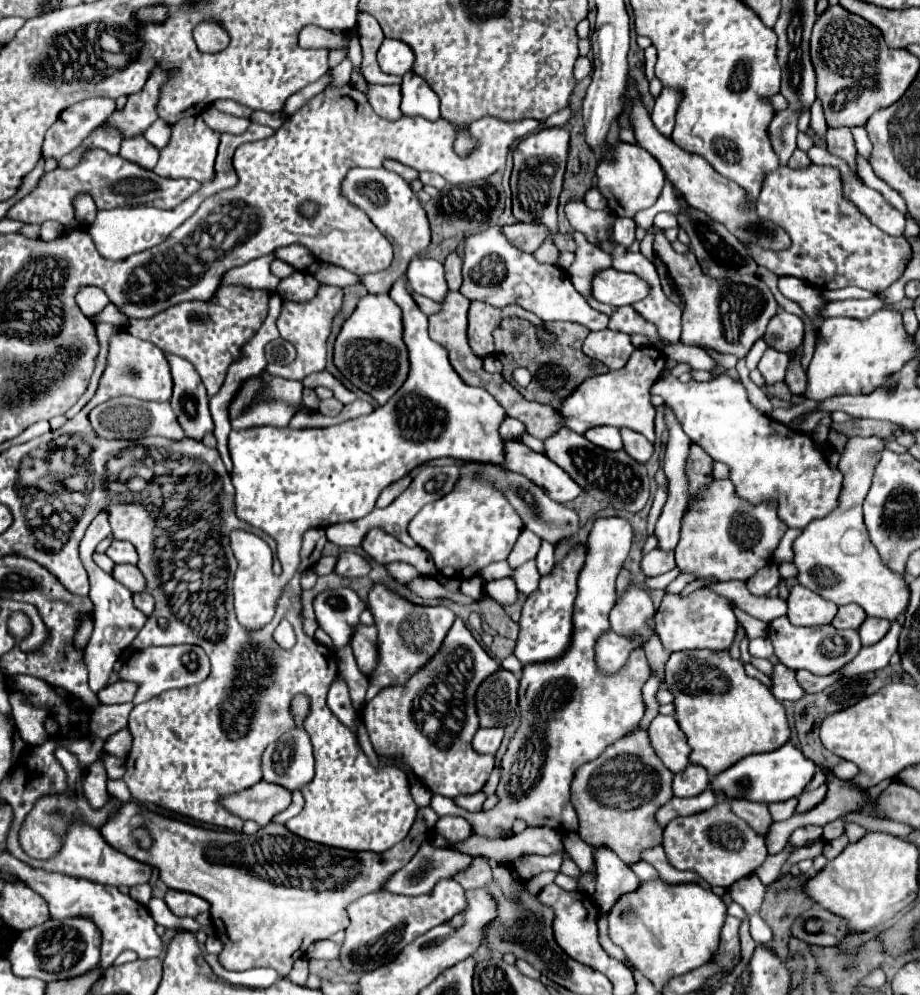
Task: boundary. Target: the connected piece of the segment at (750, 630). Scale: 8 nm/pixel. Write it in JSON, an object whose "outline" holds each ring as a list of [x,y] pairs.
{"outline":[[[732,603],[732,609],[734,615],[738,617],[738,621],[740,621],[740,625],[746,629],[746,633],[748,633],[748,637],[750,639],[754,639],[754,637],[762,637],[762,635],[766,635],[766,623],[762,623],[762,621],[758,621],[758,619],[754,619],[754,617],[750,617],[748,613],[744,613],[740,607],[737,607],[735,603]]]}

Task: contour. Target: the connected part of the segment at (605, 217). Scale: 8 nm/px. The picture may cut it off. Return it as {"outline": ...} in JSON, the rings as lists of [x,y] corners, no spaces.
{"outline":[[[570,197],[566,203],[566,219],[570,221],[570,225],[576,231],[582,231],[586,235],[586,239],[594,245],[598,245],[598,241],[606,241],[606,231],[612,227],[614,223],[614,215],[608,209],[602,211],[594,211],[590,207],[586,207],[586,203],[578,197]]]}

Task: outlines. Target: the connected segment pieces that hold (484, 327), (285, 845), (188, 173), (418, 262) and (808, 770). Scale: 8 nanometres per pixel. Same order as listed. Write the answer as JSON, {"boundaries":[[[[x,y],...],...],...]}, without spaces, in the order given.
{"boundaries":[[[[474,301],[470,305],[468,311],[468,339],[470,339],[470,347],[478,357],[488,357],[494,353],[494,339],[492,339],[492,331],[498,327],[500,319],[504,317],[524,317],[528,321],[532,321],[536,327],[544,325],[540,321],[540,317],[534,317],[534,313],[522,309],[520,305],[508,305],[504,309],[486,305],[482,301]]],[[[136,801],[122,803],[122,809],[118,809],[118,813],[114,813],[114,817],[110,817],[110,821],[106,821],[106,825],[100,831],[102,837],[124,855],[150,867],[166,869],[166,877],[170,877],[172,889],[190,891],[212,905],[212,925],[216,935],[224,943],[224,951],[218,955],[218,961],[224,969],[246,971],[252,967],[272,967],[278,971],[282,979],[286,979],[294,961],[302,957],[314,941],[326,939],[328,935],[346,929],[346,905],[366,893],[378,891],[394,871],[402,869],[414,857],[418,845],[434,833],[436,821],[438,815],[430,807],[417,809],[416,819],[406,841],[394,845],[392,849],[380,855],[370,851],[358,853],[326,847],[294,835],[286,825],[280,823],[268,823],[254,835],[234,833],[228,829],[204,829],[198,825],[190,825],[186,821],[154,813],[148,807],[138,805]]],[[[200,115],[184,117],[182,121],[172,125],[172,139],[170,139],[168,147],[164,147],[160,151],[160,161],[154,171],[162,177],[172,177],[172,179],[188,177],[188,179],[196,179],[200,183],[212,181],[218,143],[220,143],[220,133],[210,129]]],[[[414,257],[408,265],[408,283],[414,293],[430,297],[436,303],[442,303],[448,285],[444,279],[444,267],[440,261],[430,257]]],[[[786,743],[784,747],[776,749],[774,753],[760,753],[760,755],[748,755],[740,759],[736,765],[726,769],[724,773],[716,775],[710,781],[712,789],[722,789],[728,799],[734,797],[746,797],[750,801],[760,801],[760,803],[774,803],[774,801],[788,801],[792,797],[798,797],[804,787],[812,781],[816,771],[816,763],[804,757],[804,753],[792,745]]]]}

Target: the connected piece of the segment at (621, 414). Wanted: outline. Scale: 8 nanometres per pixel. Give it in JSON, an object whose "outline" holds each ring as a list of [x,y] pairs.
{"outline":[[[648,345],[648,347],[636,349],[624,369],[586,379],[576,389],[576,393],[562,403],[560,413],[566,417],[566,427],[570,427],[576,433],[586,433],[586,429],[592,429],[598,425],[630,427],[632,431],[638,431],[650,441],[654,441],[656,409],[650,401],[652,397],[650,389],[660,379],[660,373],[664,367],[666,367],[666,355],[660,349]]]}

